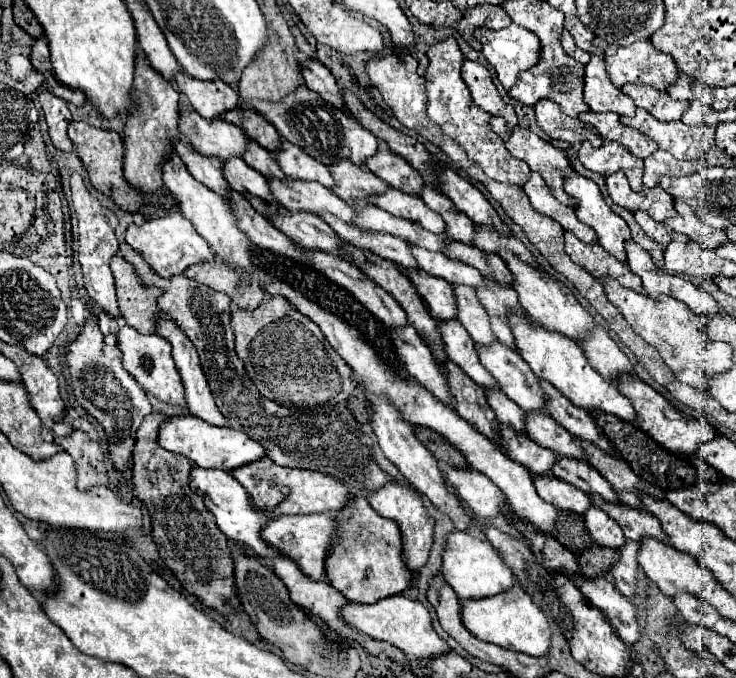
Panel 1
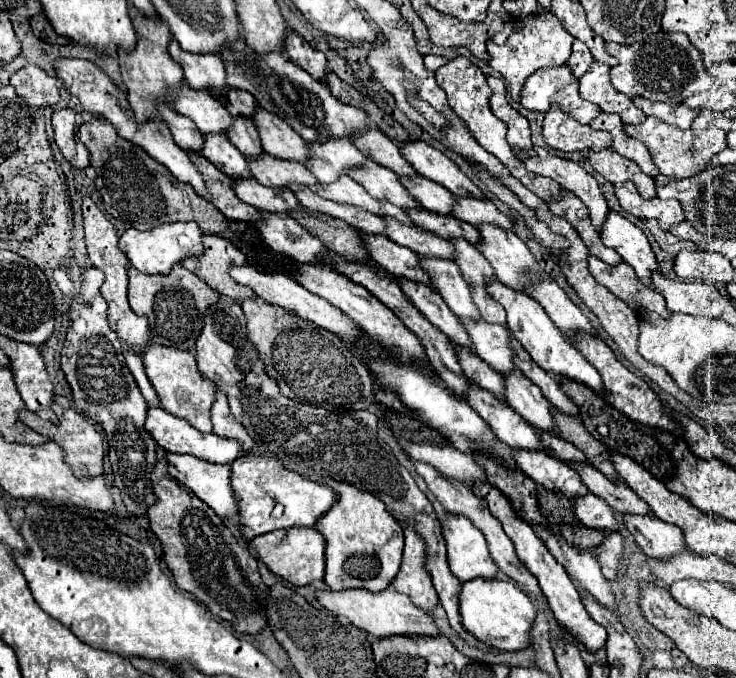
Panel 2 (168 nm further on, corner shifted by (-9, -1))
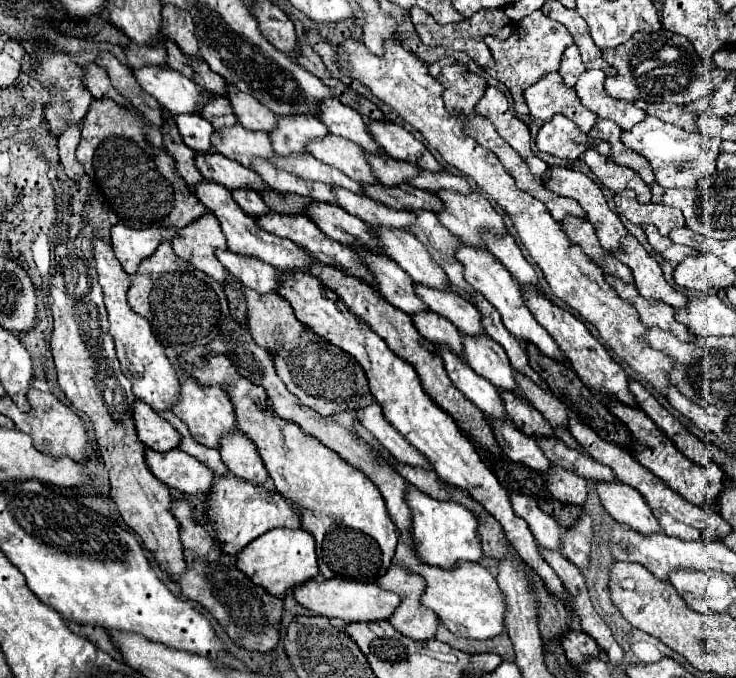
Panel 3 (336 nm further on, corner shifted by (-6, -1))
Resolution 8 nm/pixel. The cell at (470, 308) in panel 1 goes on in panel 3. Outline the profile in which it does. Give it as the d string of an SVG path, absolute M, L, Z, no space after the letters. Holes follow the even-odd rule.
M380 231L380 239L384 239L388 255L392 255L392 259L400 263L400 267L416 279L416 283L452 293L452 283L446 271L432 259L422 241L408 235L408 231Z

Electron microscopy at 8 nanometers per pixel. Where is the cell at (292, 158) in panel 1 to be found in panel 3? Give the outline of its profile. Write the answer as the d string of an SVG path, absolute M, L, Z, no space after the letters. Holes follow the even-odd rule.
M228 85L228 99L242 127L262 133L272 133L278 127L278 117L272 115L272 111L264 109L262 103L258 103L252 95L236 91L236 87Z

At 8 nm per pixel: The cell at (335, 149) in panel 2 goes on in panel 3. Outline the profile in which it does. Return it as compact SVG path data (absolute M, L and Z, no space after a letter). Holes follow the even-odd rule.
M306 115L300 119L280 119L280 131L276 135L270 135L272 147L276 147L278 155L304 155L308 153L308 143L316 139L328 137L328 127L316 117L308 119Z

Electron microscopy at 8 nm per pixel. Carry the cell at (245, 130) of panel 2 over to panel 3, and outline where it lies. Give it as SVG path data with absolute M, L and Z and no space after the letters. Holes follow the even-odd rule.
M210 97L212 103L208 103L208 107L204 107L204 119L212 123L212 127L216 131L226 129L226 127L234 127L236 125L236 115L232 111L232 105L226 97Z

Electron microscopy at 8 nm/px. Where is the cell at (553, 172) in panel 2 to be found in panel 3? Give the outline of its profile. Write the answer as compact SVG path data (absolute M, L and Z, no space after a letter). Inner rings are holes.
M550 165L548 171L546 171L546 175L548 175L548 179L544 181L544 187L548 187L550 191L554 191L554 193L558 193L558 195L576 199L576 201L580 203L580 207L586 211L588 221L594 225L596 235L598 235L598 239L600 239L600 245L602 245L604 249L608 249L608 251L614 251L614 249L620 245L620 237L628 235L628 231L624 229L620 217L618 217L616 213L612 213L610 207L606 205L606 199L604 199L604 195L602 195L600 187L598 187L588 175L584 175L584 173L580 173L580 171L574 171L574 169L568 169L568 167Z

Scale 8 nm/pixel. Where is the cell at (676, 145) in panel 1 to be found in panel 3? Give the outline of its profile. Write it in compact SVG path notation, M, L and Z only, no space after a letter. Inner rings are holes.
M646 117L630 131L622 131L622 143L640 155L644 155L656 175L656 183L662 187L686 187L694 189L698 179L716 171L716 157L720 153L720 137L704 137L702 133L688 133L676 125L668 125L658 117Z

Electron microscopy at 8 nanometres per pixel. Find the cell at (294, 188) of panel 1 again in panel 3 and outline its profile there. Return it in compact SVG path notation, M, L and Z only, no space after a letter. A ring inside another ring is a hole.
M232 127L232 131L224 131L224 135L216 131L216 151L244 167L252 167L254 157L262 157L266 161L278 157L268 135L260 135L260 131L244 131L244 127Z

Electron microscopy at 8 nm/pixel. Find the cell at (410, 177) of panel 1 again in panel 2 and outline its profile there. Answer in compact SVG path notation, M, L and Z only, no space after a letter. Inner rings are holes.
M371 127L367 135L359 135L359 139L351 139L351 143L369 159L381 163L397 175L415 175L411 165L407 165L405 157L399 153L399 145L383 135L377 127Z

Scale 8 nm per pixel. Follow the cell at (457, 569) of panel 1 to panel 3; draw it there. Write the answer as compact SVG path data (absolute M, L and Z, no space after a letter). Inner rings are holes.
M408 487L408 505L412 509L412 533L416 541L416 557L422 563L438 565L444 569L454 569L460 561L478 563L482 553L482 541L478 537L478 521L472 511L462 507L456 501L438 501L418 491L416 487Z

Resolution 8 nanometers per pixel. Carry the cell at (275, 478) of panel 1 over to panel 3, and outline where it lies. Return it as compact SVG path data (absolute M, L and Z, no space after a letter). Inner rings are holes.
M230 473L218 477L218 481L212 487L212 495L208 497L208 503L208 519L216 527L216 539L222 541L224 551L228 551L230 555L240 553L250 541L254 541L270 529L300 527L300 509L292 505L288 499L284 499L278 491L266 491L260 485L248 483Z

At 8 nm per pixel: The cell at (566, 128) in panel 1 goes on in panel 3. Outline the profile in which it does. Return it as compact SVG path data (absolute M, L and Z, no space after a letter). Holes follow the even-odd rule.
M554 115L552 121L544 123L536 137L536 147L544 153L560 159L576 159L584 151L594 149L600 155L610 155L610 145L600 139L590 139L578 125L566 115Z

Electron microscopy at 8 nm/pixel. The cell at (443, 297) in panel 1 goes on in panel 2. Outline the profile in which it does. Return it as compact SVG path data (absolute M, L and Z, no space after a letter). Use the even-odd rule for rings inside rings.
M363 235L363 239L367 239L367 251L371 251L371 259L375 259L379 267L391 271L391 275L399 275L399 279L407 277L411 281L431 285L427 273L419 267L419 259L411 249L393 243L389 237L383 239L383 235Z

